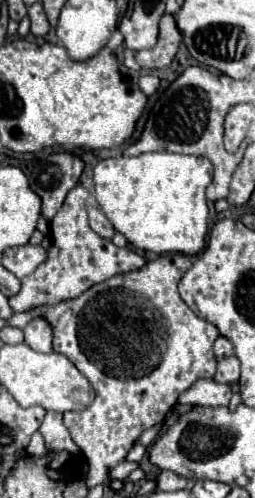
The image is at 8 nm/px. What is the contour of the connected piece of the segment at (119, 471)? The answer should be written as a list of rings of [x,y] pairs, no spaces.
[[[120,462],[115,468],[110,470],[109,477],[124,480],[130,475],[132,471],[134,471],[138,467],[139,464],[135,462]]]

